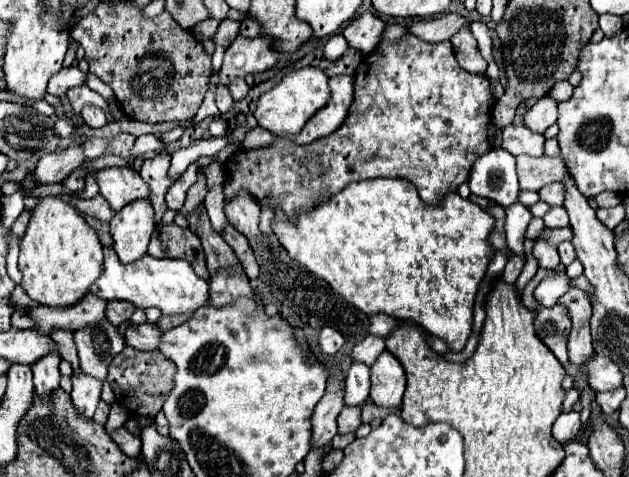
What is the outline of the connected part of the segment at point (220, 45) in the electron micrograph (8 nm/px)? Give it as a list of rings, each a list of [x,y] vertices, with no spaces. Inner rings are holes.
[[[225,19],[221,21],[213,41],[215,41],[215,51],[213,51],[213,71],[219,69],[219,61],[223,59],[225,55],[225,49],[231,45],[231,41],[237,37],[239,33],[239,21],[231,21],[231,19]]]

